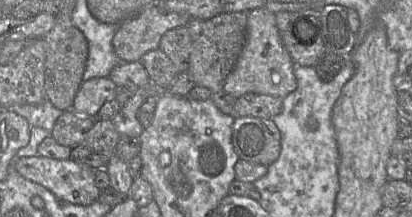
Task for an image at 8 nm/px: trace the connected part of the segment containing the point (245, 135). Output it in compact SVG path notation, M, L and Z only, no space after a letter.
M234 118L232 144L239 159L251 164L269 166L281 151L281 136L272 119Z

